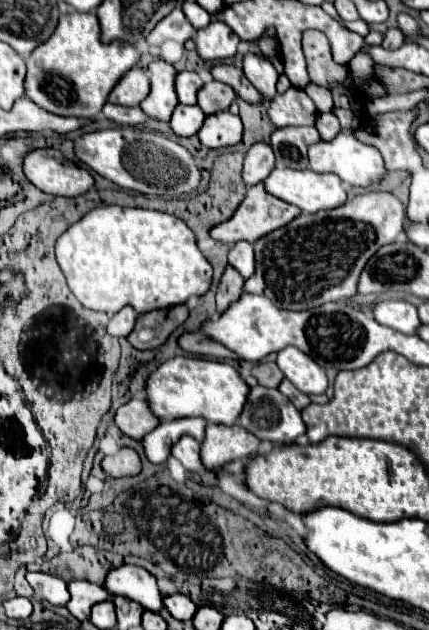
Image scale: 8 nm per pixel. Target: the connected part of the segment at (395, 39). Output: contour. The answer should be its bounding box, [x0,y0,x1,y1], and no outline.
[381,27,404,50]

